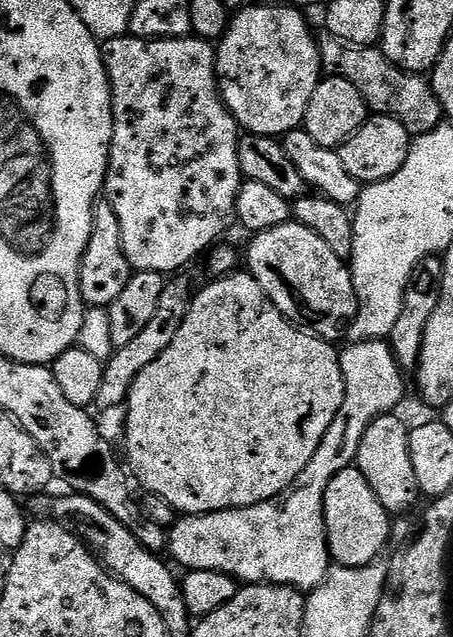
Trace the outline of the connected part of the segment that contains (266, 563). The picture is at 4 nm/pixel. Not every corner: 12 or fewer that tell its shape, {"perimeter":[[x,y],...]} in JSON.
{"perimeter":[[385,340],[340,351],[342,409],[310,465],[258,505],[177,518],[184,569],[311,593],[326,485],[404,399]]}

